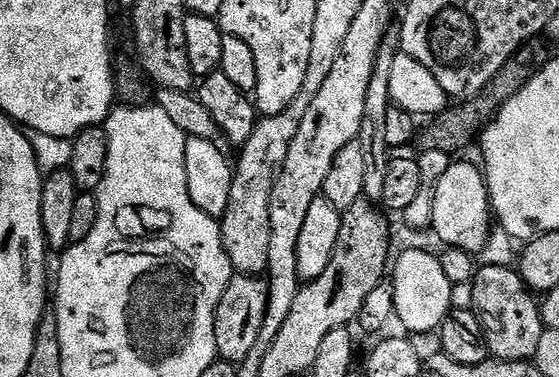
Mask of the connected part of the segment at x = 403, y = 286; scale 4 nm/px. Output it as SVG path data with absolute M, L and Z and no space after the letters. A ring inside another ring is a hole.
M408 248L397 260L395 257L390 282L394 286L395 319L401 320L409 328L409 333L436 332L454 307L450 278L446 278L439 259L420 248Z

